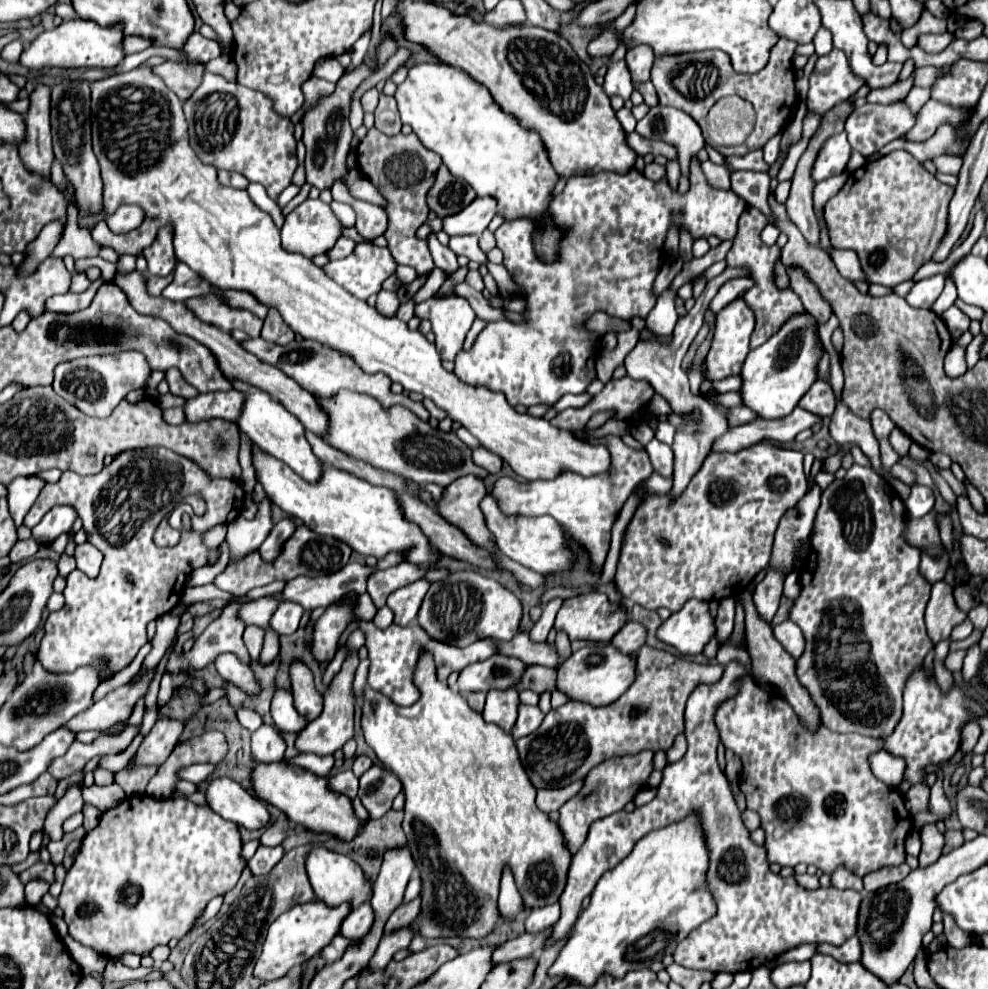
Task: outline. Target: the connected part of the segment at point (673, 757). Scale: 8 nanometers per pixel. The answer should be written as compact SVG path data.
M680 734L680 736L674 740L672 748L666 752L666 754L668 754L668 762L676 762L676 760L680 760L680 758L684 756L684 752L686 752L686 736Z

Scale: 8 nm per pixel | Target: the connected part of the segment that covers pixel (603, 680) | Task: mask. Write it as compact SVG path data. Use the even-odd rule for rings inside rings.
M588 642L580 650L572 652L572 656L558 668L556 688L568 694L572 700L586 702L592 706L606 706L618 700L634 682L636 658L618 652L610 642Z

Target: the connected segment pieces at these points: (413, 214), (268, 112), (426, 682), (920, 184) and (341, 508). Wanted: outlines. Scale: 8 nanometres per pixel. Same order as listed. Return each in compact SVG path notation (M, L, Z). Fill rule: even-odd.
M370 128L358 146L358 164L362 174L366 174L366 178L372 180L380 194L388 200L388 230L384 236L388 240L390 254L398 264L412 266L418 276L430 274L434 270L434 262L428 250L428 240L420 240L416 230L426 222L428 216L426 194L432 188L436 170L442 164L440 156L424 148L416 134L386 136L380 130Z
M206 72L202 84L184 102L184 114L190 126L190 144L204 164L238 172L250 182L262 184L272 200L290 186L298 166L294 124L290 118L276 114L272 98Z
M422 652L418 658L414 684L420 690L420 698L412 708L396 706L388 696L370 688L362 694L364 738L376 752L380 764L398 776L406 794L402 828L424 884L422 914L412 926L424 938L484 938L500 922L496 900L506 864L510 864L514 872L524 904L536 908L558 902L566 886L572 856L564 846L558 824L550 822L548 814L534 804L536 788L522 768L514 738L502 728L486 724L482 716L468 706L464 696L436 678L430 652Z
M904 150L890 152L880 160L870 160L856 172L852 172L842 186L842 190L826 204L824 218L830 232L830 244L838 250L854 250L858 254L862 272L868 284L880 286L896 286L914 276L914 272L930 260L934 250L938 248L948 218L948 204L954 194L954 188L942 184L934 178L934 174L926 172L914 156Z
M252 444L252 466L268 500L288 516L300 518L312 532L320 536L334 536L346 542L352 550L364 556L376 556L378 560L388 552L404 552L406 560L414 564L434 564L438 560L438 552L430 548L420 528L404 520L398 498L390 488L372 486L354 474L330 466L324 466L320 480L310 484L274 456L258 450L256 444Z

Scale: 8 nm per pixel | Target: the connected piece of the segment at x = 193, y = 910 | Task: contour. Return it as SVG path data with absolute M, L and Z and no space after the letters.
M146 794L144 796L128 796L116 808L106 810L100 818L100 824L84 836L80 852L74 860L74 866L70 868L70 872L64 878L64 886L62 886L62 894L58 898L58 906L64 910L64 920L68 924L70 936L74 940L78 940L80 944L94 948L98 954L108 956L108 958L114 958L122 952L144 954L144 952L150 952L152 948L156 948L160 944L168 944L172 938L178 938L178 940L184 938L190 932L190 928L196 924L196 920L202 916L206 904L216 896L224 896L228 890L232 890L236 886L244 868L246 868L246 860L242 858L242 840L240 840L238 826L234 822L222 820L222 816L218 816L210 808L196 806L188 800L178 800L178 798L176 800L172 800L172 798L158 800L158 798L152 798Z

